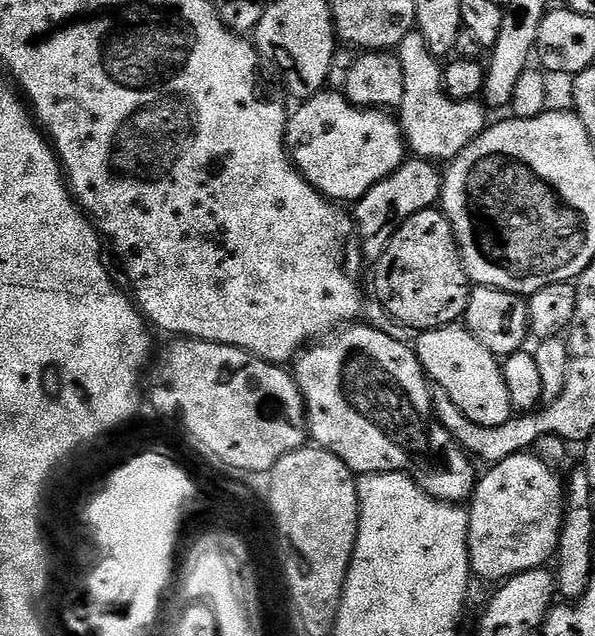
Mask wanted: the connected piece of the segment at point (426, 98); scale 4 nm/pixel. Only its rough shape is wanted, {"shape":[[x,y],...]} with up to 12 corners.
{"shape":[[421,34],[403,64],[406,147],[448,164],[485,131],[486,107],[446,96]]}

